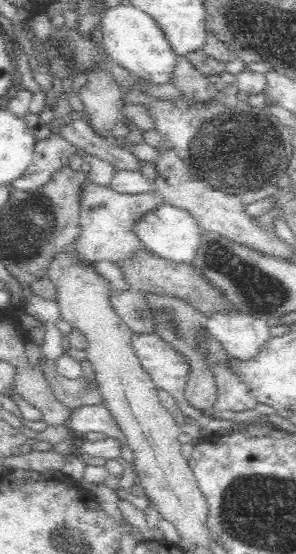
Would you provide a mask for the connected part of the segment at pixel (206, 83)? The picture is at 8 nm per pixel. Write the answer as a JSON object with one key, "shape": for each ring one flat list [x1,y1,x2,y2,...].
{"shape":[[185,56,177,58,172,75,169,83,194,103,211,101,220,91,219,86,212,84,208,77,196,70]]}

